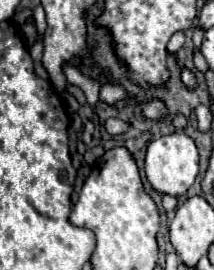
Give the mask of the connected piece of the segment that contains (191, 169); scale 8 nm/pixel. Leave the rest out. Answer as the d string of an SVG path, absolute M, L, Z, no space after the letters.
M170 133L164 135L148 145L146 151L146 161L144 161L144 171L146 179L152 185L154 191L160 195L172 195L172 197L182 197L186 191L192 187L198 175L198 149L194 141L188 135L182 133Z

